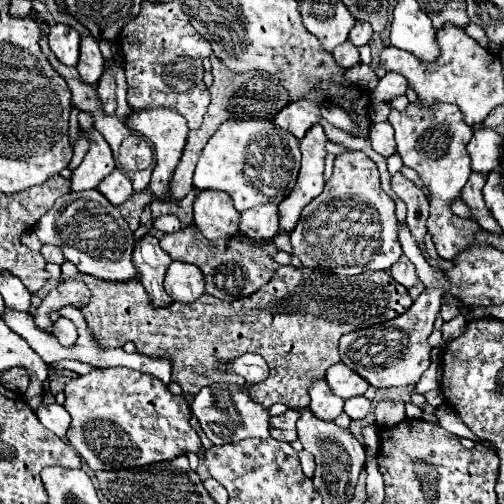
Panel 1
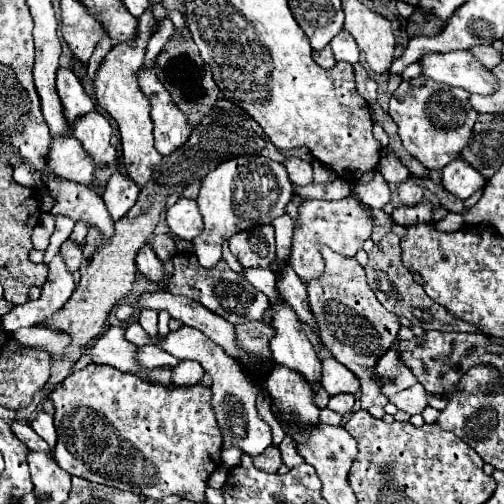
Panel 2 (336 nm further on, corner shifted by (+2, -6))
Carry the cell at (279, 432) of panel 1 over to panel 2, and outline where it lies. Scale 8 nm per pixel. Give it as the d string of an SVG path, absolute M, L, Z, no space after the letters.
M272 445L262 455L256 455L252 461L254 461L256 469L266 471L266 473L276 473L282 467L280 451L278 451L278 447L272 447Z

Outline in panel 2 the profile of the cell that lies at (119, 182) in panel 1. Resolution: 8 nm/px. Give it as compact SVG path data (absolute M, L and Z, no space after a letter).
M56 135L48 147L46 163L52 173L60 175L62 179L70 179L76 183L84 183L92 187L92 173L96 171L92 159L84 155L84 149L72 135Z

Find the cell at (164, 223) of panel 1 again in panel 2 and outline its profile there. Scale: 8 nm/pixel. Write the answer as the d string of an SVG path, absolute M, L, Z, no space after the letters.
M156 235L152 239L152 249L156 251L160 261L168 261L176 253L176 245L174 245L174 241L168 235Z

